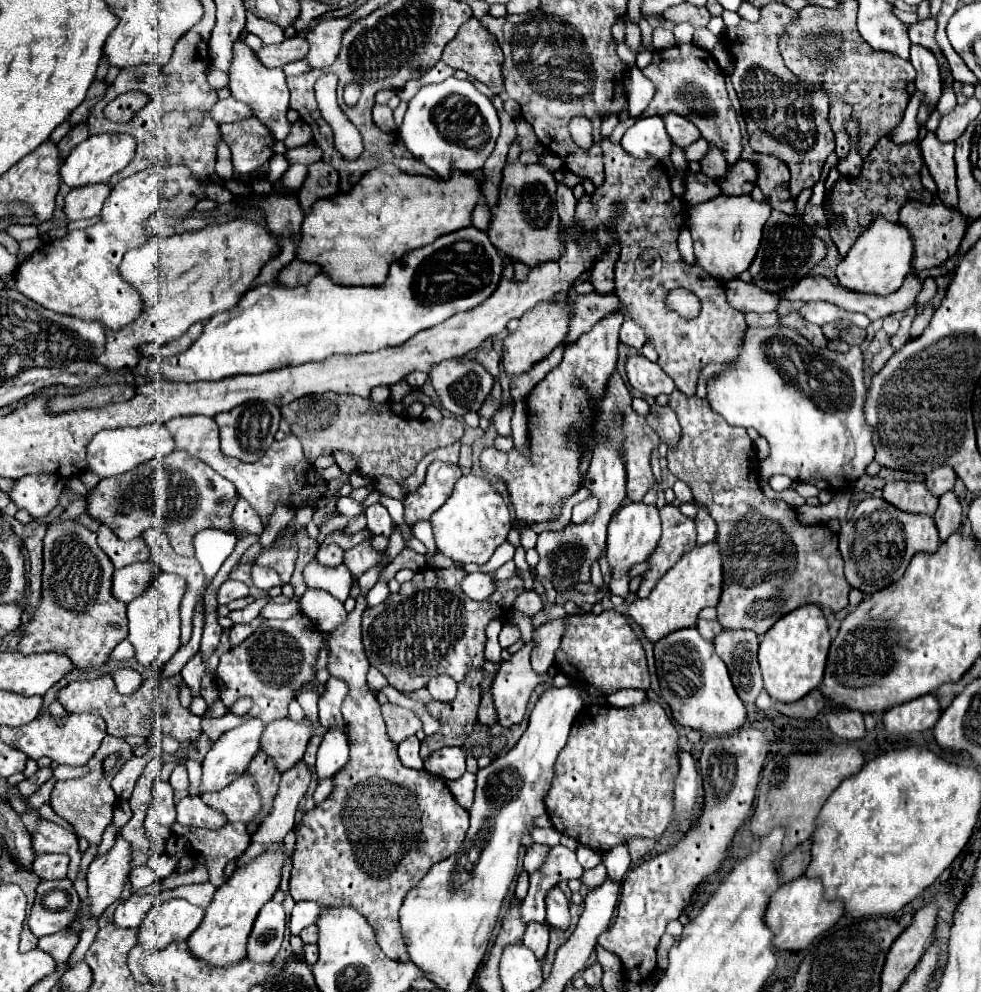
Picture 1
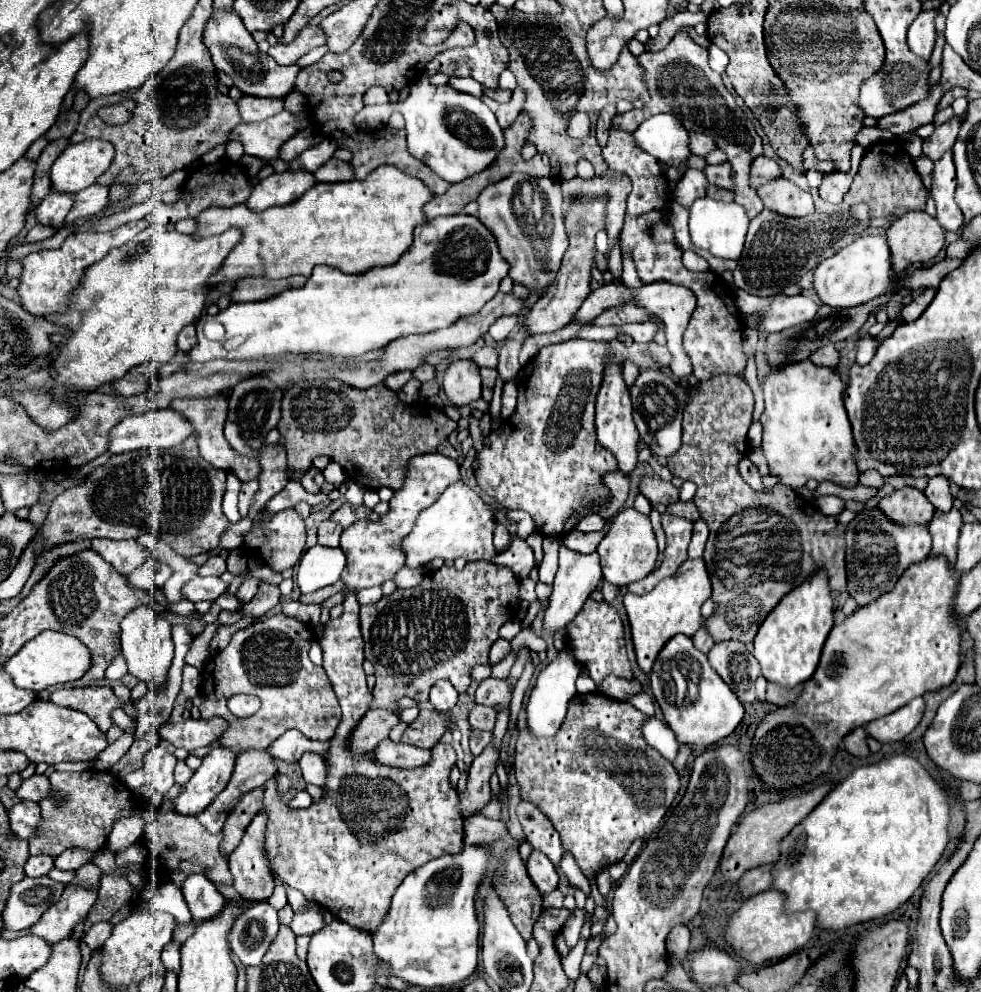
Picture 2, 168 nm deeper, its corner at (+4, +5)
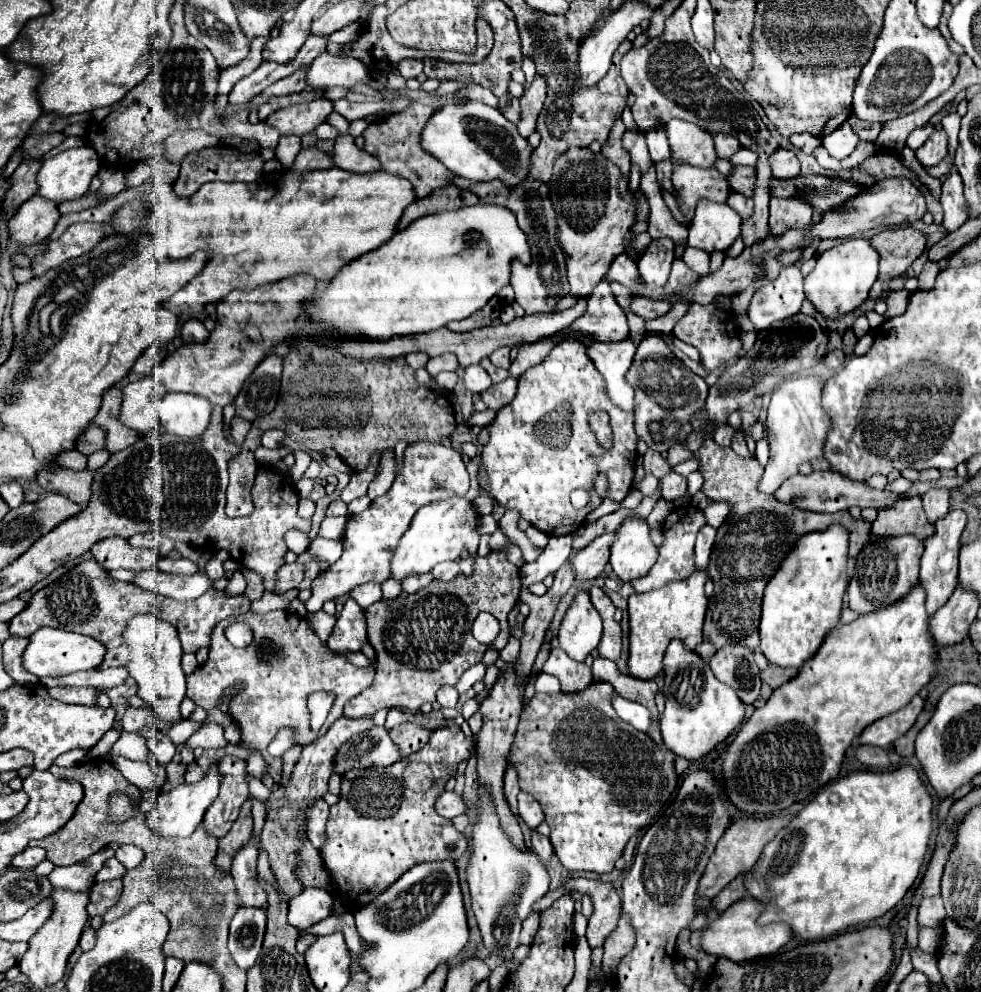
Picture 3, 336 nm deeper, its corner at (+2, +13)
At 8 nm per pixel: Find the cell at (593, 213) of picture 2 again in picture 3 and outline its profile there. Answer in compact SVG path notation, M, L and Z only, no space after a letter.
M569 148L559 156L549 190L559 222L559 244L565 252L567 282L573 294L587 298L629 240L629 228L635 222L633 196L619 168L589 148Z

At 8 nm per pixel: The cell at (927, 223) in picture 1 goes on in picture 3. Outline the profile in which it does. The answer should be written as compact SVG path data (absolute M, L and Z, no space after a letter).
M905 226L905 228L889 228L871 238L871 244L881 254L879 264L879 280L895 278L911 266L915 258L919 258L927 248L925 232Z

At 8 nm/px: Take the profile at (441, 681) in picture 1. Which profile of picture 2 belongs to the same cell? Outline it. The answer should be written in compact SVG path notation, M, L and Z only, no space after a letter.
M439 680L439 684L435 684L435 688L431 688L429 702L433 704L435 710L449 712L457 704L457 692L455 692L455 688L451 688L451 684L447 684L447 680Z

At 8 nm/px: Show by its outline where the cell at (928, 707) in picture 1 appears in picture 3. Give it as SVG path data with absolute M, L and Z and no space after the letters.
M915 696L905 708L901 708L901 710L885 716L885 718L879 718L873 724L869 724L861 732L859 742L861 744L873 744L873 746L887 748L893 740L903 736L913 726L913 722L921 714L923 706L925 706L925 702L921 700L921 696Z

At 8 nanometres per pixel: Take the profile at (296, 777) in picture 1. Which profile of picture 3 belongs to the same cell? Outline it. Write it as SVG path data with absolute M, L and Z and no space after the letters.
M249 840L235 854L233 866L231 866L231 876L235 880L235 886L237 886L237 892L241 898L241 906L263 906L267 900L267 892L259 884L255 864L257 864L257 848Z

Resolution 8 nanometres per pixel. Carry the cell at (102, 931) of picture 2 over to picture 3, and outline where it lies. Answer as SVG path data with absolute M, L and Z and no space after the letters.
M87 926L87 928L83 930L83 936L81 936L81 942L79 942L79 948L81 948L83 952L87 952L87 950L91 950L91 948L93 948L93 944L95 944L95 942L97 942L95 928Z

